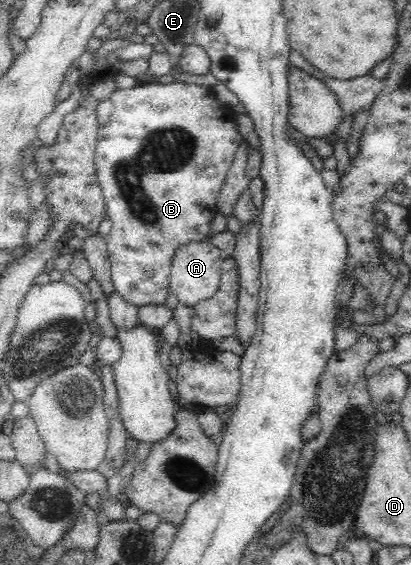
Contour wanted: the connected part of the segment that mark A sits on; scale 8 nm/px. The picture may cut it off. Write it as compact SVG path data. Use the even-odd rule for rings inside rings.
M206 240L182 245L176 251L172 259L169 289L176 295L179 303L194 307L199 301L212 297L218 291L222 280L223 258L220 248Z

